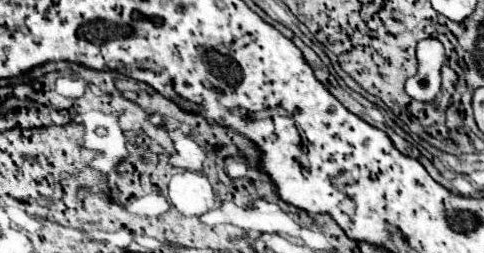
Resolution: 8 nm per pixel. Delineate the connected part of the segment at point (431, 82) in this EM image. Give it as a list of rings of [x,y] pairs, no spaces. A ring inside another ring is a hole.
[[[425,39],[417,45],[417,60],[417,75],[405,81],[405,93],[415,101],[433,101],[433,91],[439,91],[445,49],[437,39]]]

